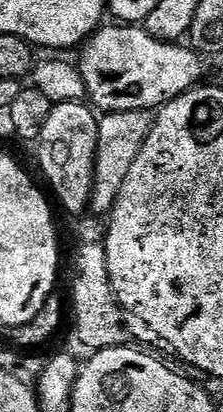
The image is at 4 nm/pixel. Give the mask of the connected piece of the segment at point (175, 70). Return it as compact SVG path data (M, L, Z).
M139 24L107 25L100 25L83 43L83 55L77 59L87 98L96 111L108 114L134 110L155 112L186 90L194 90L197 84L204 81L204 59L194 49L186 45L183 47L183 44L157 40L149 36L149 32Z

